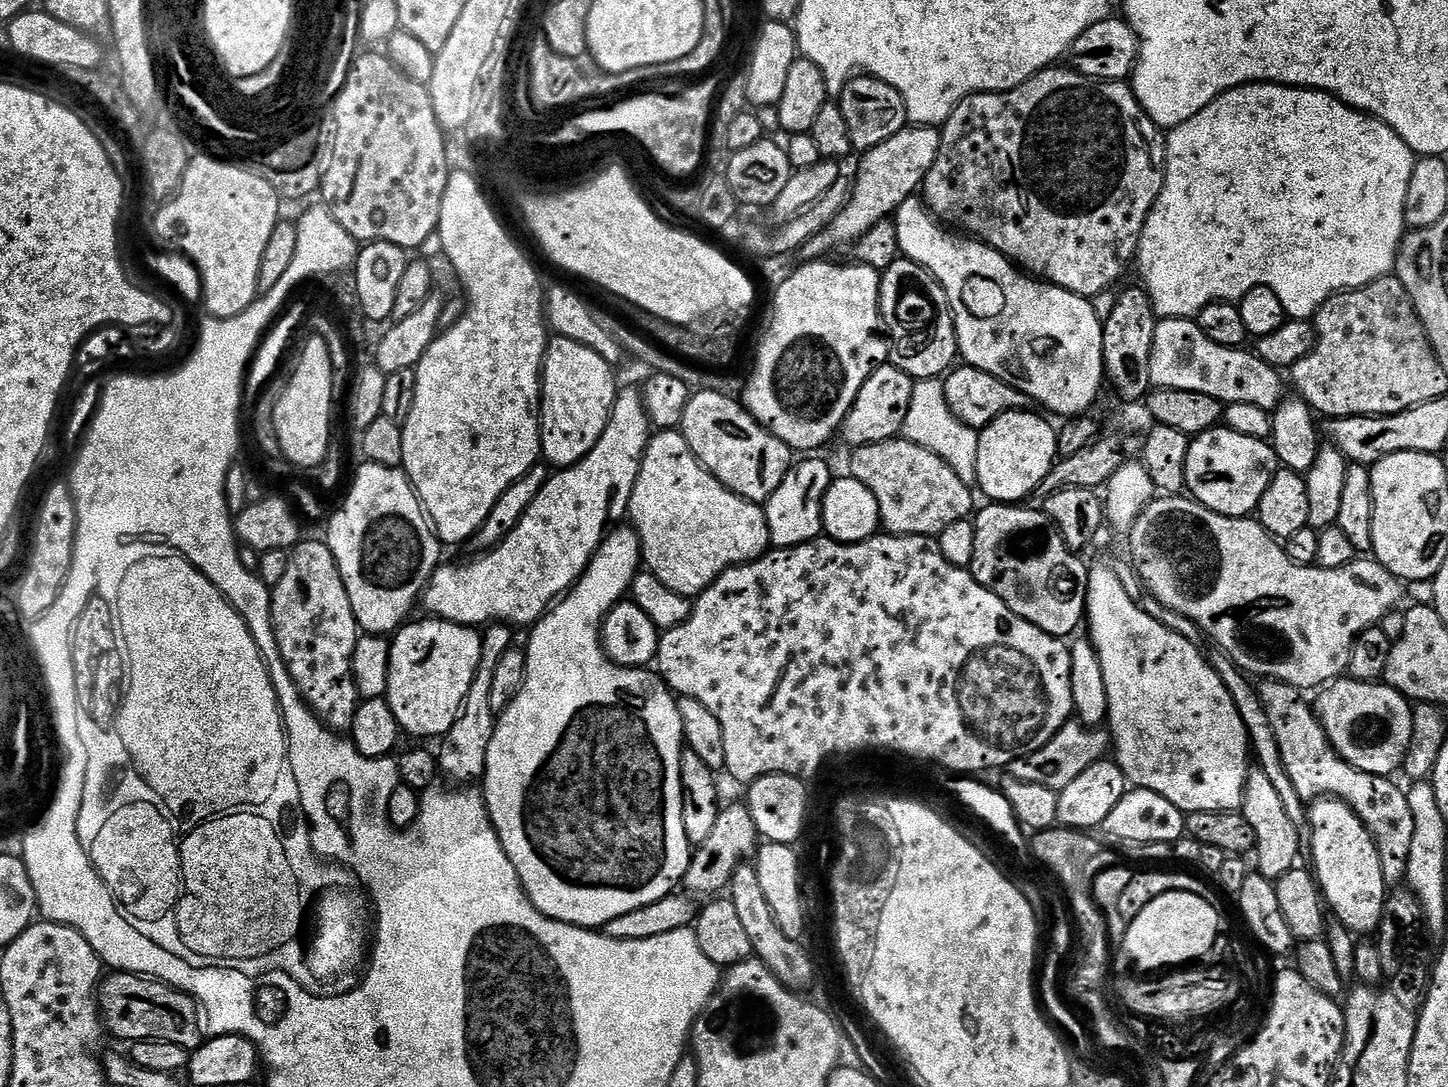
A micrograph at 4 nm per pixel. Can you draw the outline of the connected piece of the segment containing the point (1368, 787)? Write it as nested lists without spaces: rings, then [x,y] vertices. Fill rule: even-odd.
[[[1261,679],[1258,684],[1260,701],[1266,710],[1266,718],[1270,718],[1270,726],[1274,730],[1274,738],[1278,738],[1278,750],[1282,750],[1282,763],[1286,765],[1286,774],[1290,774],[1290,782],[1294,782],[1294,790],[1305,802],[1320,799],[1321,796],[1334,796],[1337,800],[1345,800],[1362,818],[1362,822],[1370,830],[1378,852],[1382,858],[1382,874],[1384,883],[1388,886],[1400,886],[1405,883],[1408,874],[1408,859],[1410,858],[1410,842],[1414,839],[1414,813],[1410,810],[1408,793],[1395,784],[1395,779],[1386,776],[1366,774],[1350,762],[1346,762],[1334,750],[1326,730],[1320,725],[1320,718],[1315,707],[1304,701],[1305,693],[1301,689],[1290,686],[1281,680]]]

